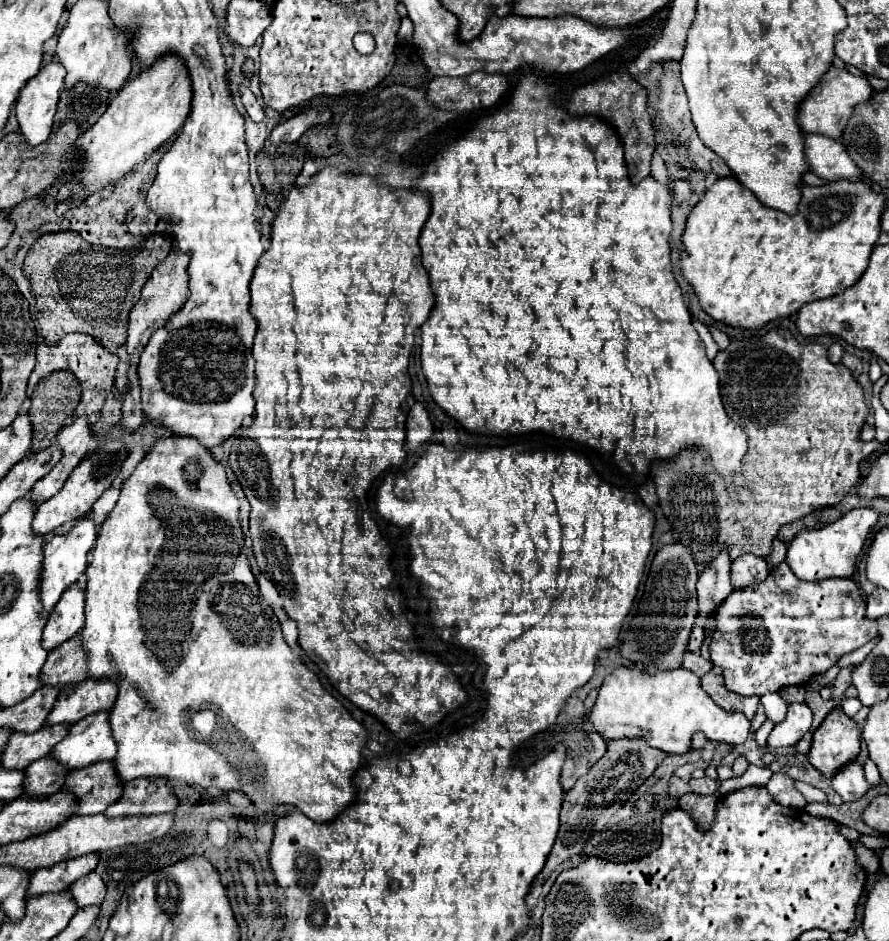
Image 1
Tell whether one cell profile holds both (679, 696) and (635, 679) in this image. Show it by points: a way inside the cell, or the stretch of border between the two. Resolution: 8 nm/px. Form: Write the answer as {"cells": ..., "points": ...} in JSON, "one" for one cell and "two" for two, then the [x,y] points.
{"cells":"one","points":[[657,684]]}

